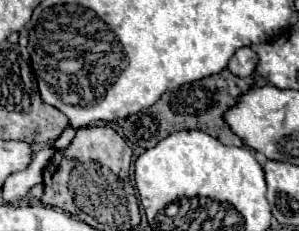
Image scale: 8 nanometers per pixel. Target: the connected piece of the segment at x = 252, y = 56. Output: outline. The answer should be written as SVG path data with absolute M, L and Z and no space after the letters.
M240 47L228 63L228 69L238 77L248 77L258 65L258 55L250 47Z

